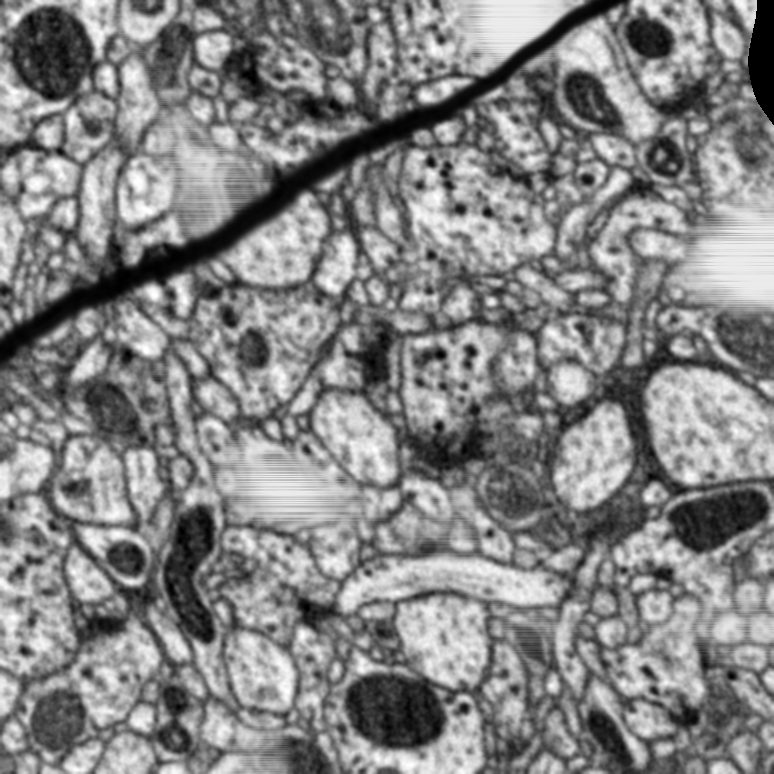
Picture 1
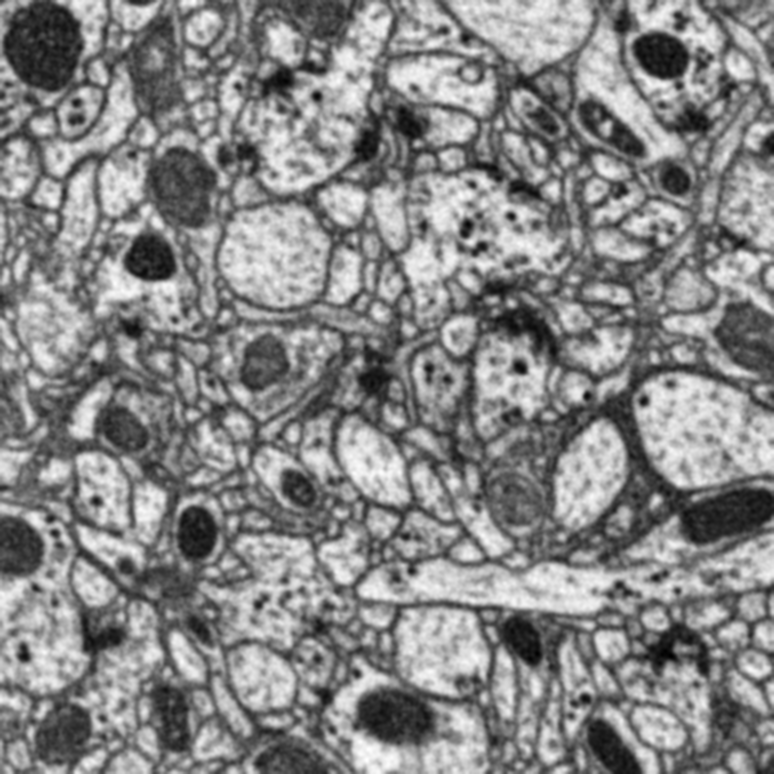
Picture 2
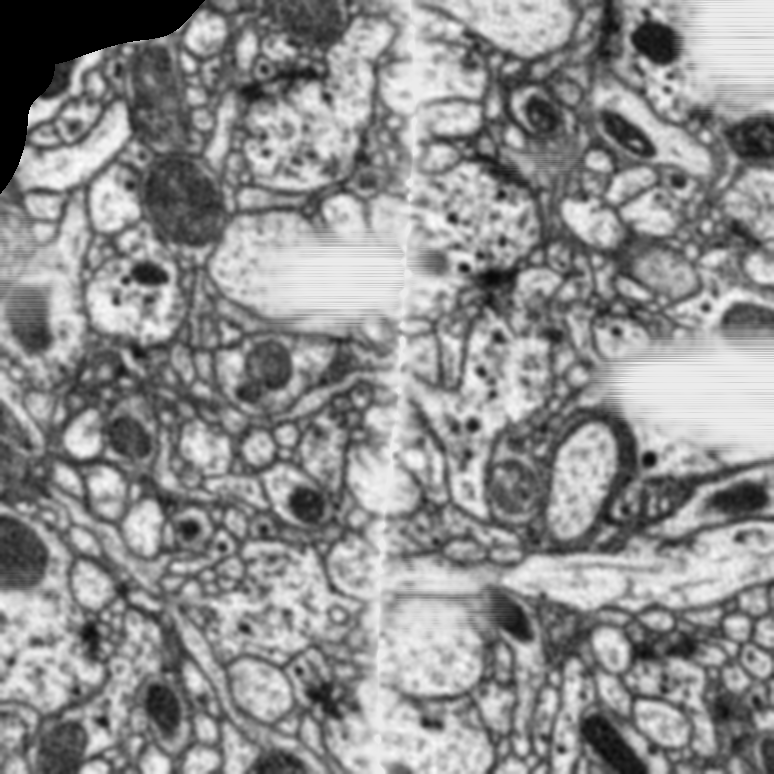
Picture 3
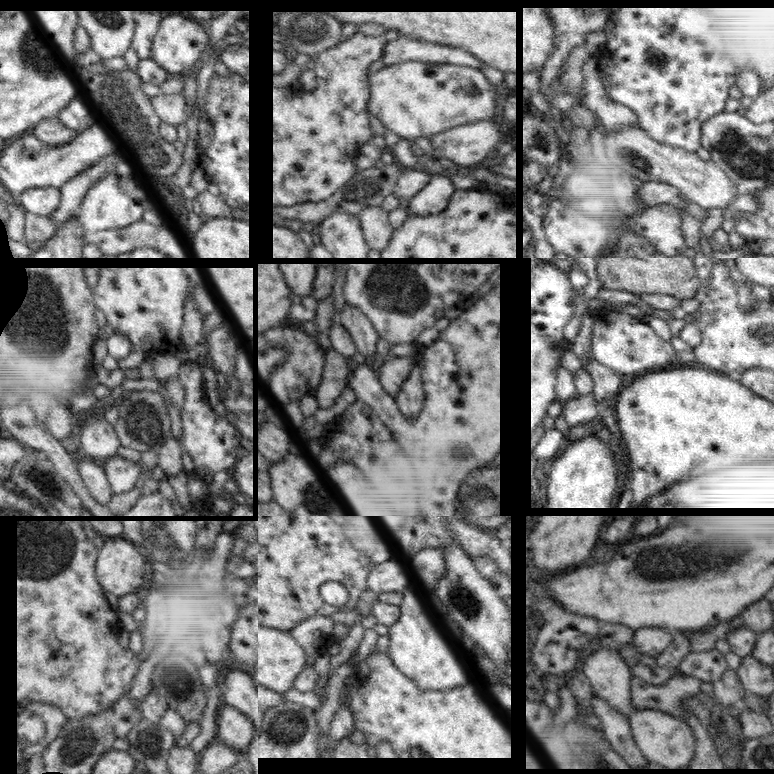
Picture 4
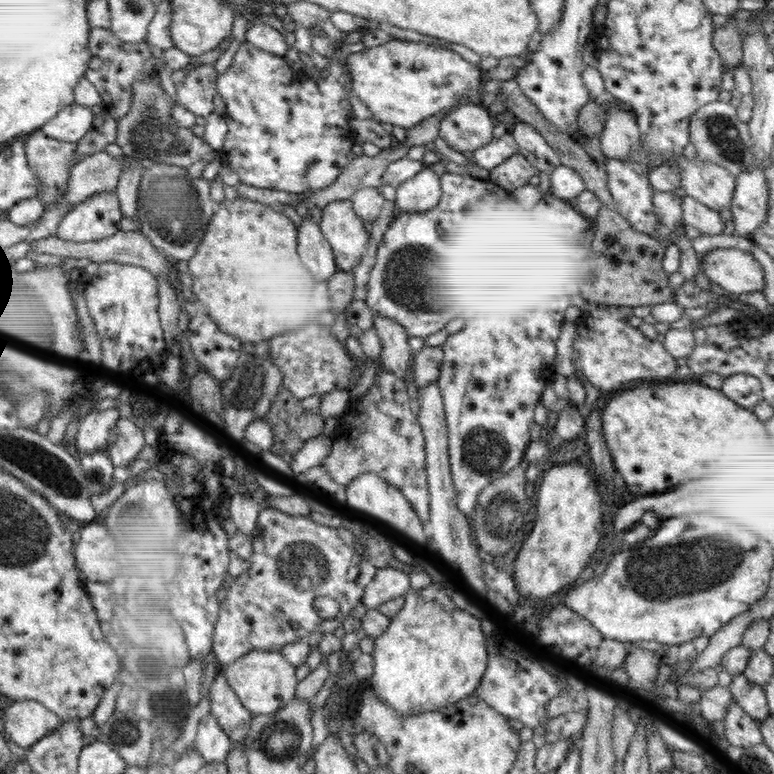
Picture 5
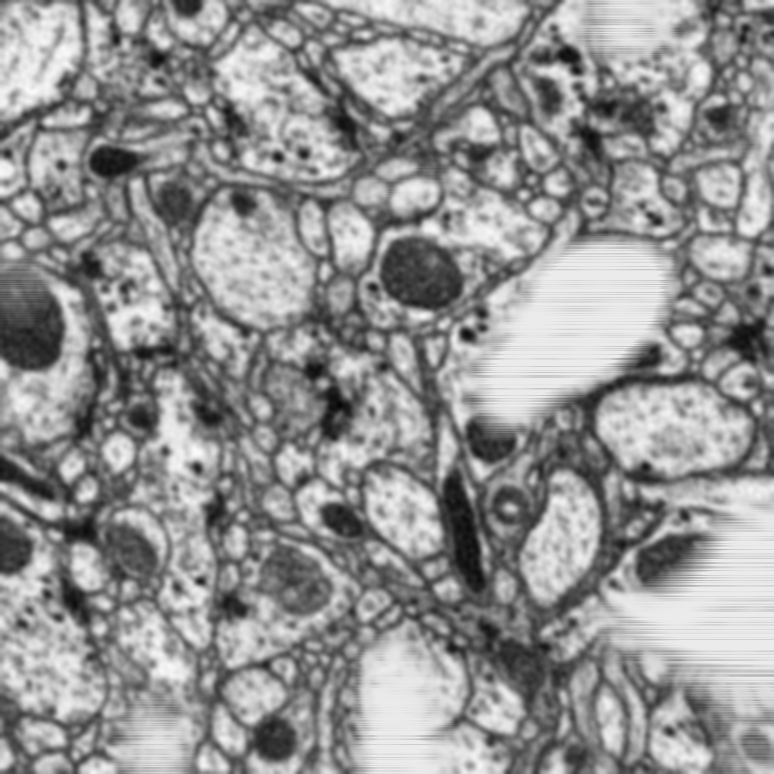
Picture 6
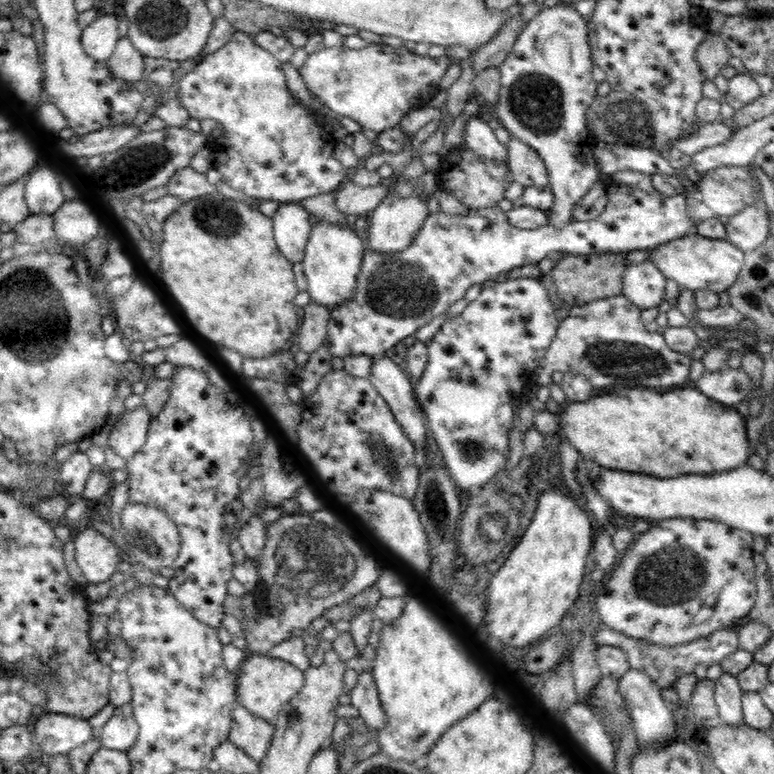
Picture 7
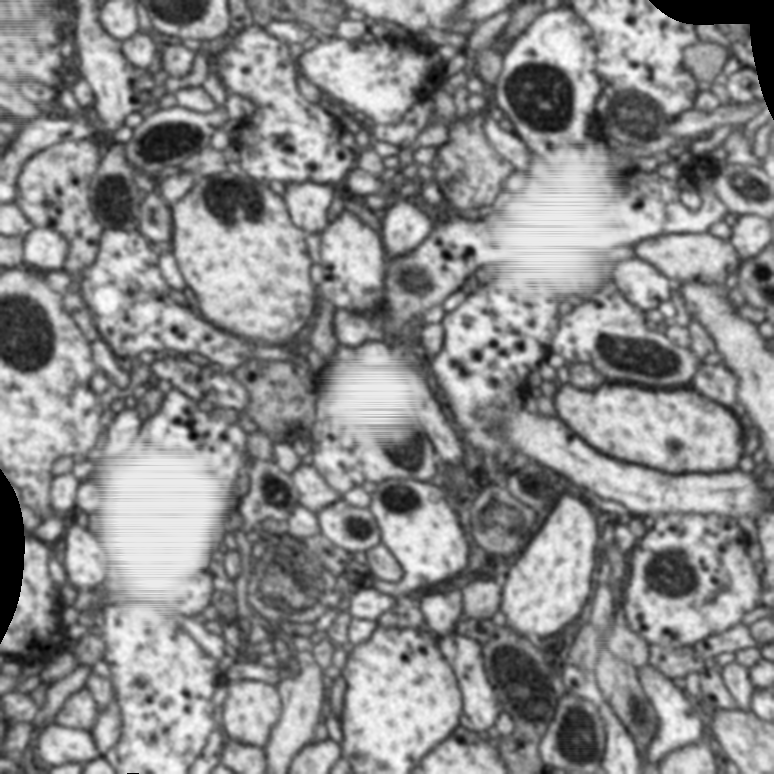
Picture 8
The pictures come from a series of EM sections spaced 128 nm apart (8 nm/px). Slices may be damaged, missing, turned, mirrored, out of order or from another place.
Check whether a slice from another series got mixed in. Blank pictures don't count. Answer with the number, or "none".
none

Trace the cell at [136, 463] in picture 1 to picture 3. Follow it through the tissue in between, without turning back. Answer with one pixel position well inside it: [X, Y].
[142, 525]

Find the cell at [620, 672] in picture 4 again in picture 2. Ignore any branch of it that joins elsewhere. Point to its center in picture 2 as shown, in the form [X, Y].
[611, 644]

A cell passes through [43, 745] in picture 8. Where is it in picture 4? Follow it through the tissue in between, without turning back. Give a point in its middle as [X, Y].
[55, 720]

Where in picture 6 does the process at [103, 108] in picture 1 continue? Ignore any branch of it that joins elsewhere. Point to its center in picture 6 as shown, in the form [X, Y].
[70, 115]

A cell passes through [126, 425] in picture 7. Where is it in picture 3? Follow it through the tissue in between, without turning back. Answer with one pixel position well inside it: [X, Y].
[108, 489]

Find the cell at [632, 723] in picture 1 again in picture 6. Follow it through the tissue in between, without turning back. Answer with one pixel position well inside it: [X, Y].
[677, 742]

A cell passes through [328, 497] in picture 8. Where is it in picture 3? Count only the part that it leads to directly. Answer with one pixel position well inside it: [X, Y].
[258, 448]

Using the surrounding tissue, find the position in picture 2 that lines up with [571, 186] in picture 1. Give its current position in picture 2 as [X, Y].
[579, 201]

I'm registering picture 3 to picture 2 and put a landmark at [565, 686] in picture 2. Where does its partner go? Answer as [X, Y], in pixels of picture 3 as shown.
[565, 677]

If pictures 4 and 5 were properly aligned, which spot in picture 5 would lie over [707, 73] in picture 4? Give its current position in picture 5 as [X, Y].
[702, 67]

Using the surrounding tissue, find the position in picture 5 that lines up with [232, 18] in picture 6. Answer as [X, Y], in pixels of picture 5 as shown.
[229, 24]

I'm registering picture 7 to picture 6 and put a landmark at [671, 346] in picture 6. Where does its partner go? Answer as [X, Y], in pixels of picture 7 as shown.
[665, 351]

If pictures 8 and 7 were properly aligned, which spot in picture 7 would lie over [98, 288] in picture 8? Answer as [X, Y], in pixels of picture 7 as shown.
[115, 273]

